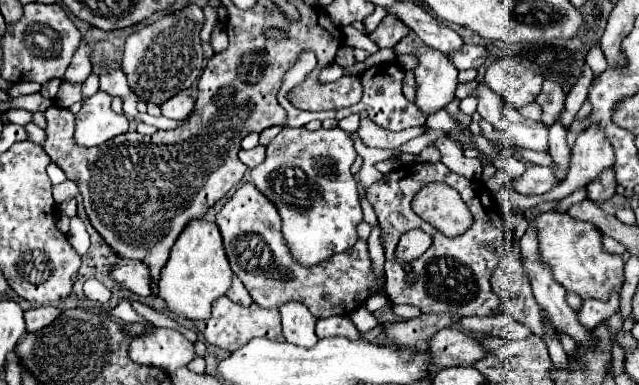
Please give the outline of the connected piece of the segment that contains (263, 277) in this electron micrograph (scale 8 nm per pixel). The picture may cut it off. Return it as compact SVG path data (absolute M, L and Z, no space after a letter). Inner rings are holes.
M244 183L232 199L228 199L216 215L216 223L234 275L244 283L254 303L260 307L280 307L282 303L298 301L304 303L316 319L322 319L350 315L368 297L384 293L382 279L374 273L366 241L354 243L350 251L332 255L326 263L318 263L318 267L302 267L294 263L290 249L282 239L282 219L278 219L278 209L254 187L254 183Z

